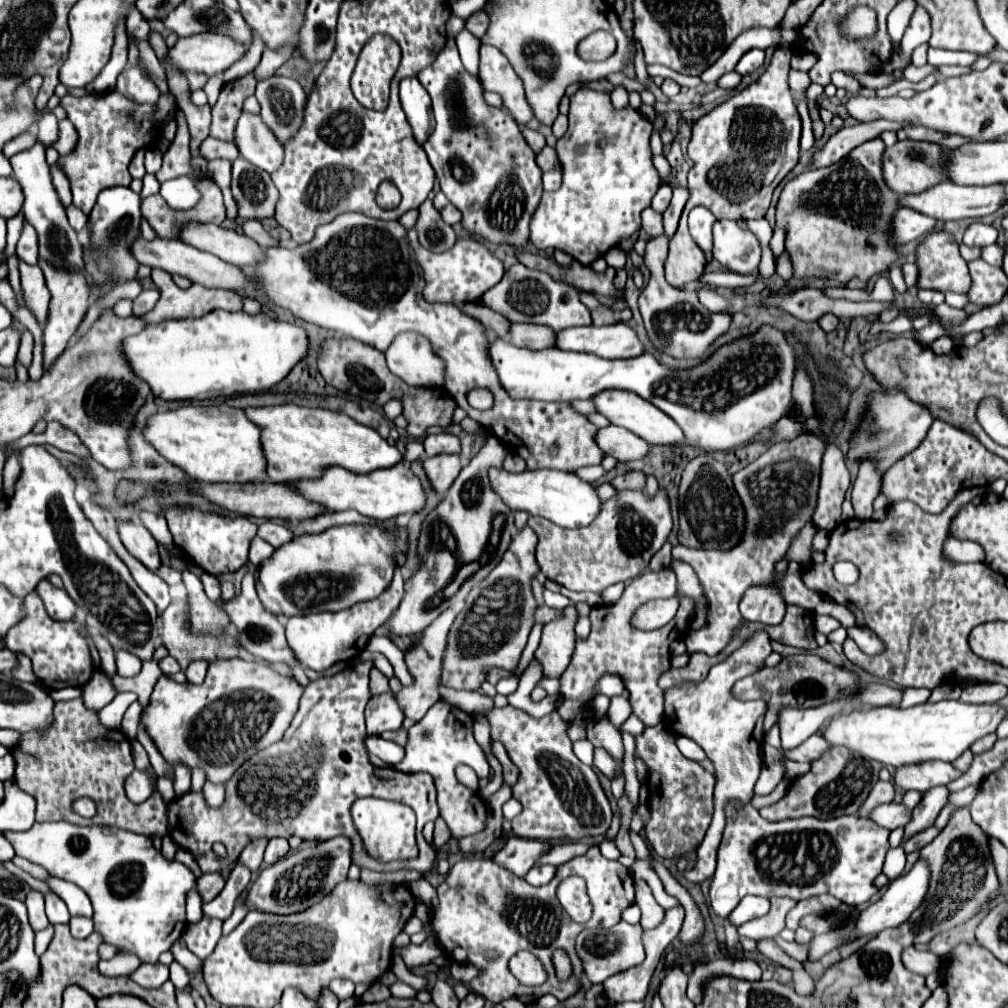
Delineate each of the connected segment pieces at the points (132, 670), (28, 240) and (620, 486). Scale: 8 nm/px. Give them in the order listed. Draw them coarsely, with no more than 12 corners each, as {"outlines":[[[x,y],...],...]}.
{"outlines":[[[117,651],[117,673],[133,677],[141,671],[141,659]],[[31,225],[23,227],[17,255],[27,265],[37,265],[37,237]],[[629,471],[611,481],[617,491],[643,489],[645,473]]]}

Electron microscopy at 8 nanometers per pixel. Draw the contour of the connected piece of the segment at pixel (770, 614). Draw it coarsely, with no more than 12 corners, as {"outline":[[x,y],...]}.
{"outline":[[749,587],[739,603],[743,619],[775,625],[785,617],[781,591]]}

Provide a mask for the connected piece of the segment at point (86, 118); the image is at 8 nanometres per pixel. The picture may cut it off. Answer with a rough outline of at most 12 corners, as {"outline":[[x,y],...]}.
{"outline":[[117,91],[61,99],[79,133],[59,157],[73,205],[131,183],[137,149],[159,133],[155,107]]}

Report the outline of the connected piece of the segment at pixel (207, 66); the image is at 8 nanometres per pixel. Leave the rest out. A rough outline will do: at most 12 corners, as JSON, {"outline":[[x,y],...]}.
{"outline":[[217,33],[179,39],[165,63],[211,77],[229,69],[245,45]]}

